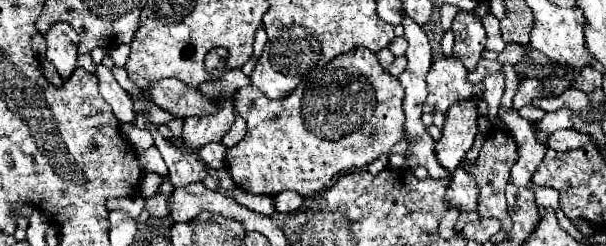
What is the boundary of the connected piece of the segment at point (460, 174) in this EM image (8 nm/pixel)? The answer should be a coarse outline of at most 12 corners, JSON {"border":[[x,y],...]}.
{"border":[[463,171],[453,173],[447,203],[459,211],[477,209],[477,181]]}

